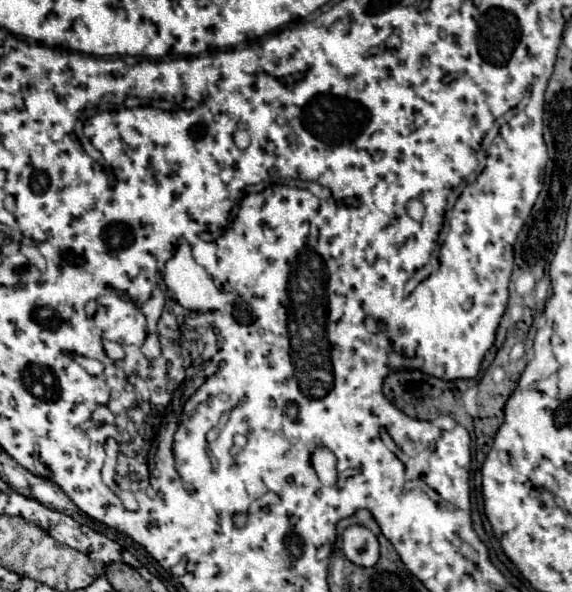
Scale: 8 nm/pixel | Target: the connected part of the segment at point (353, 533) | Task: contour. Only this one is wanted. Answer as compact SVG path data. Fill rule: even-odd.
M351 525L343 531L343 553L345 557L361 567L373 567L379 559L379 541L363 525Z

